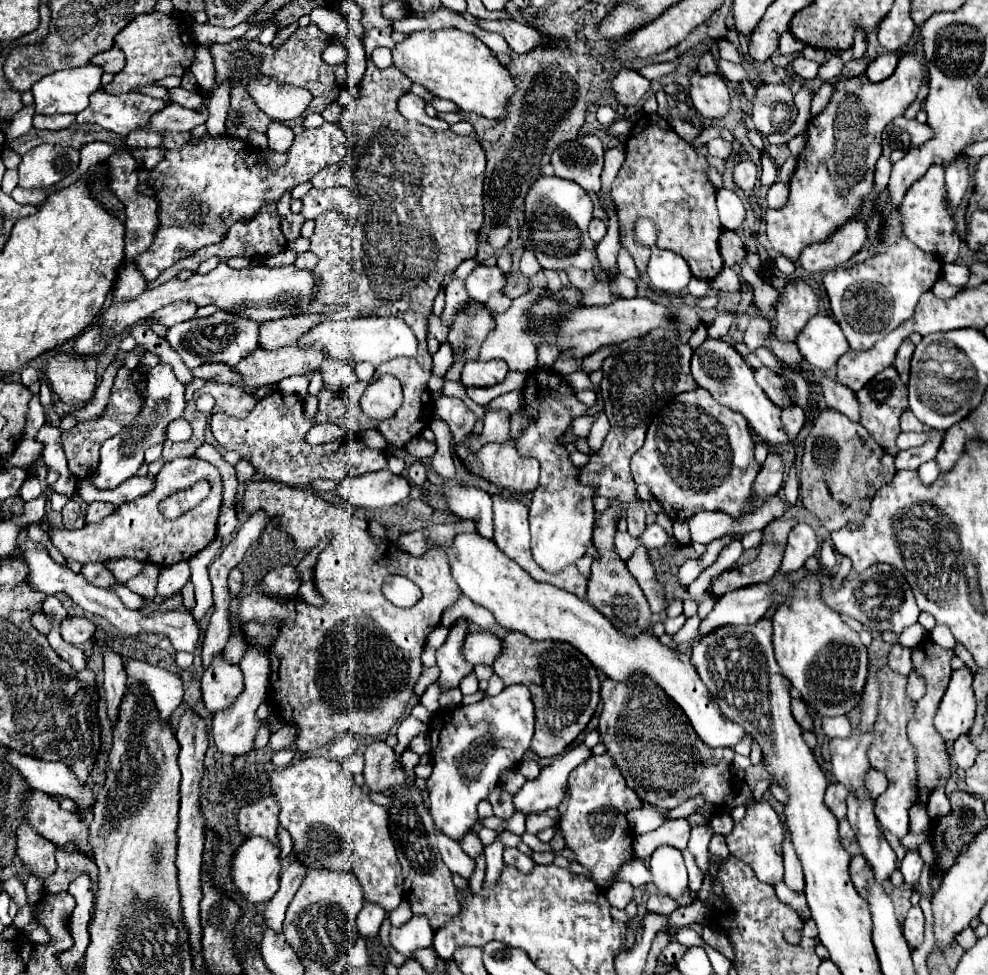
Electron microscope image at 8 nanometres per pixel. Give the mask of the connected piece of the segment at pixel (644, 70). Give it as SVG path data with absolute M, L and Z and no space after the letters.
M664 62L664 64L646 64L646 66L638 68L636 72L638 72L640 76L648 78L648 80L656 80L656 78L660 80L664 74L672 72L676 66L678 66L678 62Z

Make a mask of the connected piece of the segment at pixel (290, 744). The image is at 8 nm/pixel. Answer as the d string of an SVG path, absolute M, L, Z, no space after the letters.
M282 726L276 734L270 736L270 748L274 752L284 750L284 748L294 748L294 740L296 740L296 726Z

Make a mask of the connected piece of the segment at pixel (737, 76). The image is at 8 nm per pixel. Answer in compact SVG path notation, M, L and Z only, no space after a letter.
M720 58L718 61L718 67L728 81L741 82L743 80L747 80L752 82L752 79L747 74L744 67L740 64L734 64L730 61Z

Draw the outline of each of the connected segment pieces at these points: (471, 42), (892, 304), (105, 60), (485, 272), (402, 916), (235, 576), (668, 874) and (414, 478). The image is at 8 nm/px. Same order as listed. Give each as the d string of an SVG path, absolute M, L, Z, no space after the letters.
M456 28L412 32L410 38L396 44L392 56L400 72L404 72L416 84L428 88L434 96L452 100L462 112L474 112L488 120L502 120L508 116L506 106L516 92L516 86L508 70L476 36Z
M902 238L898 244L890 246L888 252L878 254L852 268L836 268L824 274L822 284L830 298L830 308L838 320L848 344L856 352L872 348L878 340L906 322L918 304L918 298L928 292L938 280L942 270L936 256L920 252L916 244Z
M112 46L108 52L100 52L100 56L94 56L92 62L98 64L98 66L102 66L104 72L112 72L112 74L116 74L116 72L120 72L120 70L124 68L124 64L126 64L126 56L124 56L124 52L122 52L120 48Z
M476 266L476 270L466 278L466 290L476 302L486 302L492 292L506 286L506 274L498 266Z
M402 898L400 906L398 906L396 910L392 910L392 912L390 912L390 922L392 922L392 926L400 926L400 924L406 924L410 918L412 918L410 904L408 904L408 900L404 900L404 898Z
M234 568L234 572L230 572L228 586L230 586L230 596L232 596L232 598L238 598L240 588L242 588L242 572L240 572L238 568Z
M658 846L650 858L652 882L656 884L662 896L670 896L672 900L680 900L680 896L688 888L688 874L684 866L682 852L672 846Z
M422 460L416 461L408 467L408 479L412 484L422 486L426 480L425 464Z

